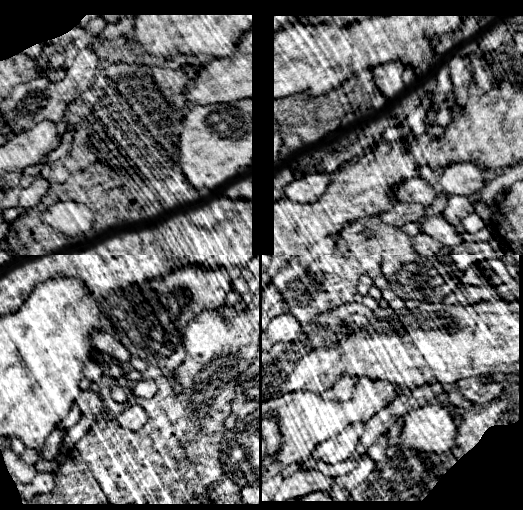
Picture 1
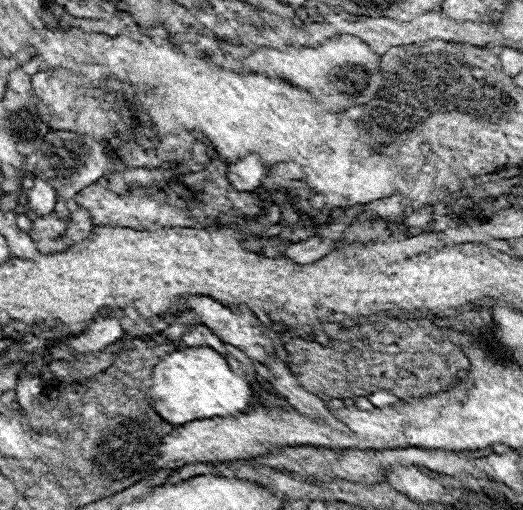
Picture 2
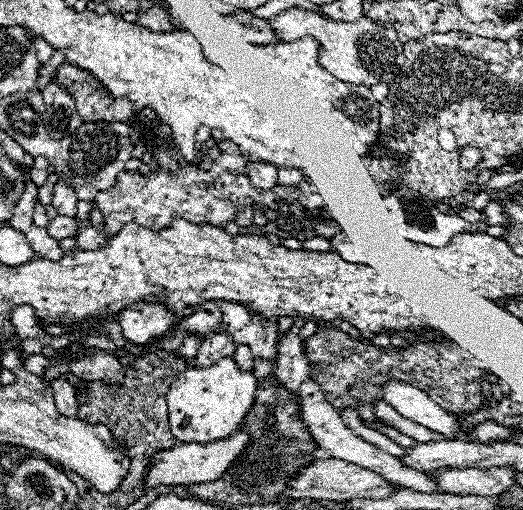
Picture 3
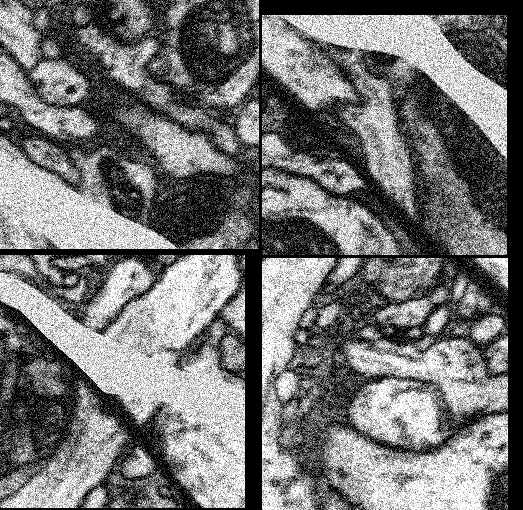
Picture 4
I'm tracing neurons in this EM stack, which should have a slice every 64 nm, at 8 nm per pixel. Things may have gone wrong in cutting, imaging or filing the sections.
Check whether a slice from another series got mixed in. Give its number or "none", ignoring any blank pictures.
4

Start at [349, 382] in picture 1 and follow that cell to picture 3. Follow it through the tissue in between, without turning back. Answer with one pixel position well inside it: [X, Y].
[242, 26]

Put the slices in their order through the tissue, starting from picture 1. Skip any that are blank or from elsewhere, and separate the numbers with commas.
1, 3, 2

